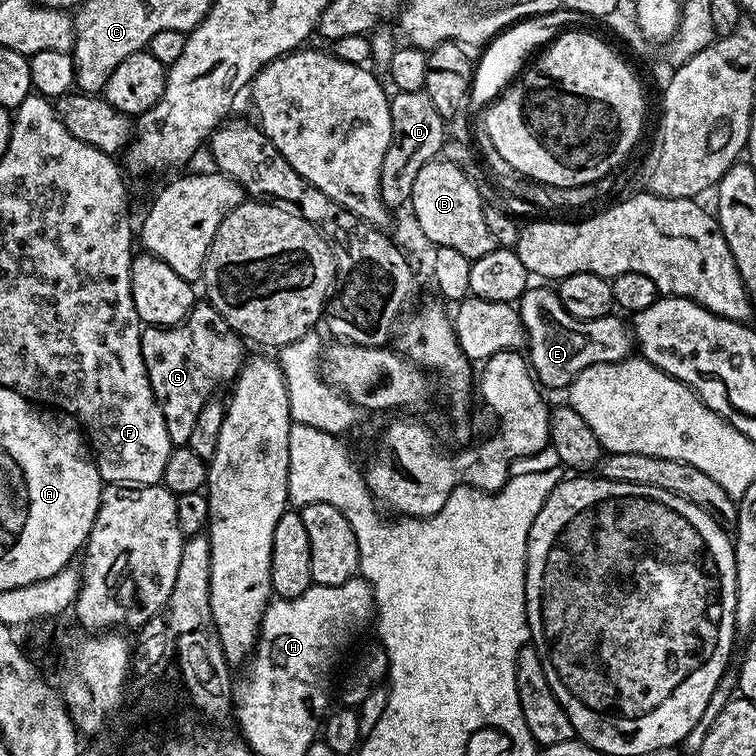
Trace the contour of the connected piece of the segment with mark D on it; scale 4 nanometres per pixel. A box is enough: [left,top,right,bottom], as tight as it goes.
[380,92,446,210]

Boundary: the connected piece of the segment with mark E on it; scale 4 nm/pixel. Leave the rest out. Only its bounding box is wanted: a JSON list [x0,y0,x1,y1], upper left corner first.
[518,286,634,389]

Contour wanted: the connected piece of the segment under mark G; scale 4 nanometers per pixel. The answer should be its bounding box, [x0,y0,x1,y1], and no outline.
[140,302,246,446]

